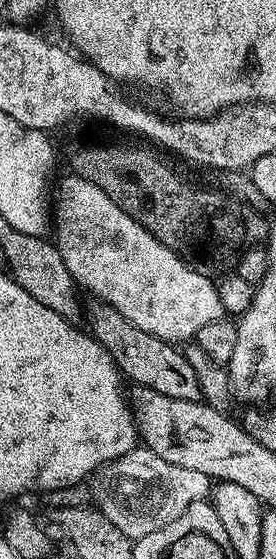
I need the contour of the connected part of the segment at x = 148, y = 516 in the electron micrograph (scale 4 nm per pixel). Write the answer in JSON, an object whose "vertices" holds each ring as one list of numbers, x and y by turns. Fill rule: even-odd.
{"vertices":[[137,446,124,456,116,457,98,466,91,475,90,487,93,505,97,506,98,510,120,529,120,532,135,542,176,520,176,517,182,515,192,503,207,499,212,492,212,480,195,469,181,468,178,464,172,464,171,461,158,456,156,452,145,446]]}

